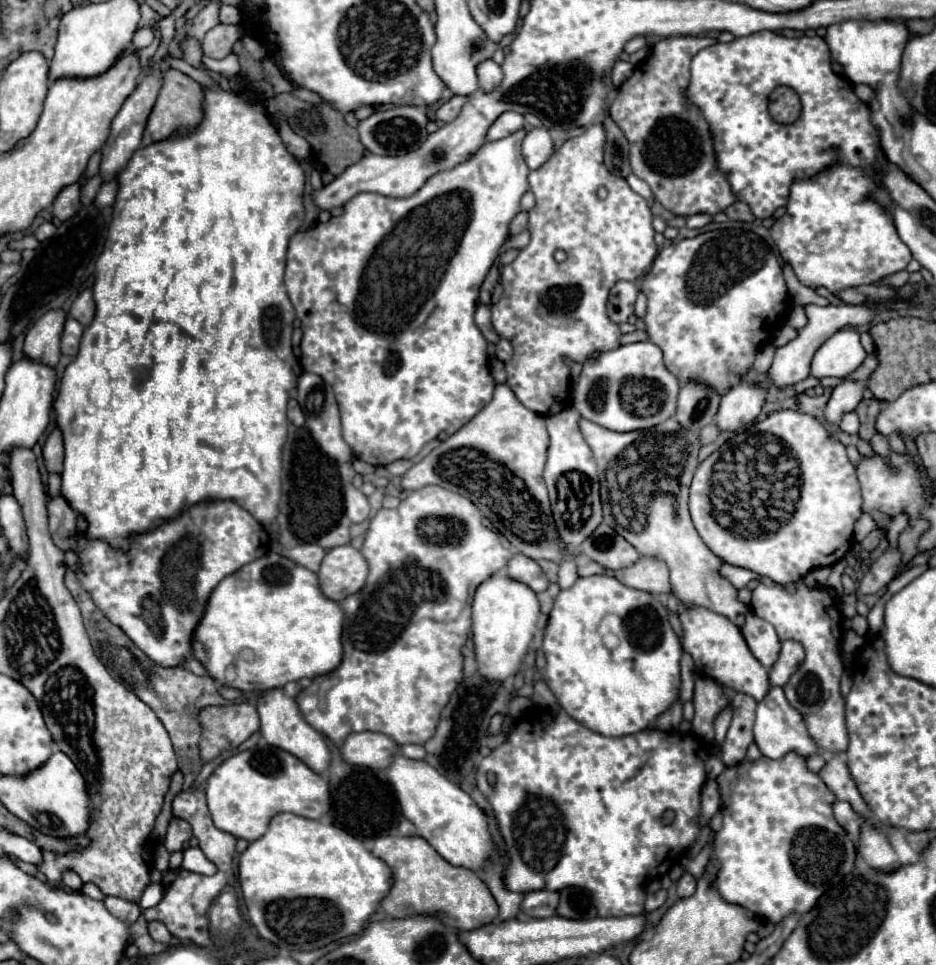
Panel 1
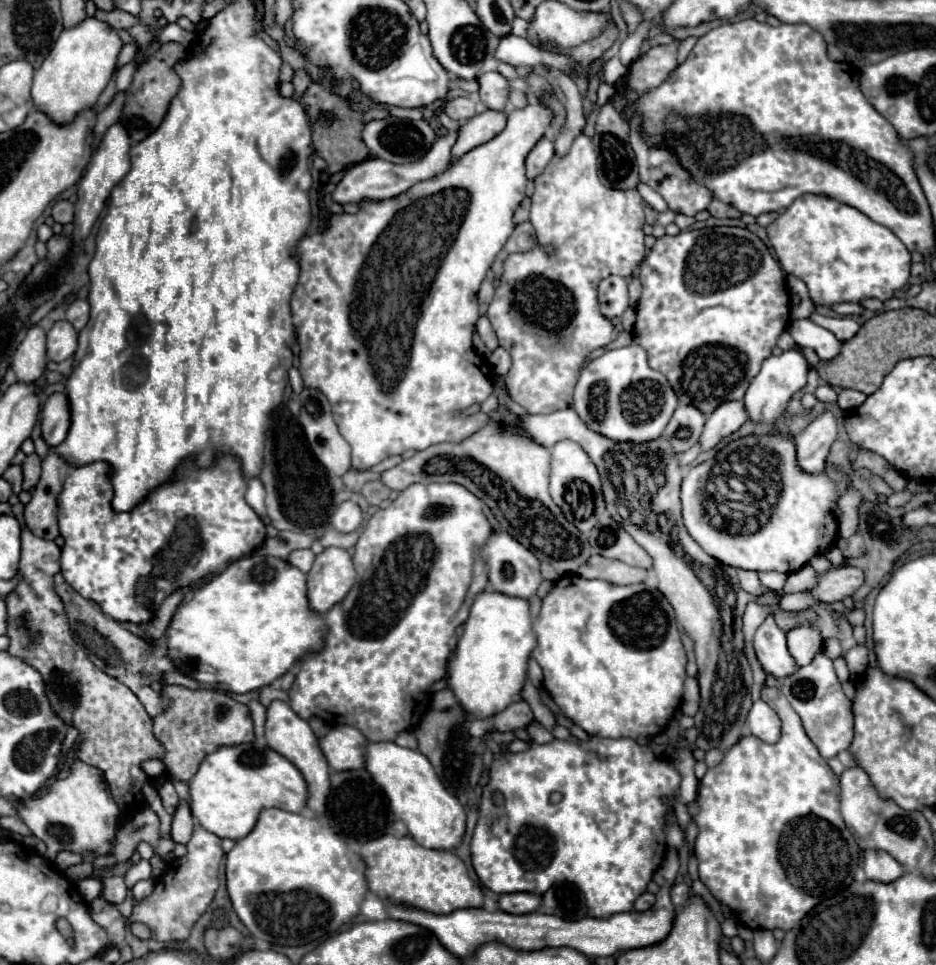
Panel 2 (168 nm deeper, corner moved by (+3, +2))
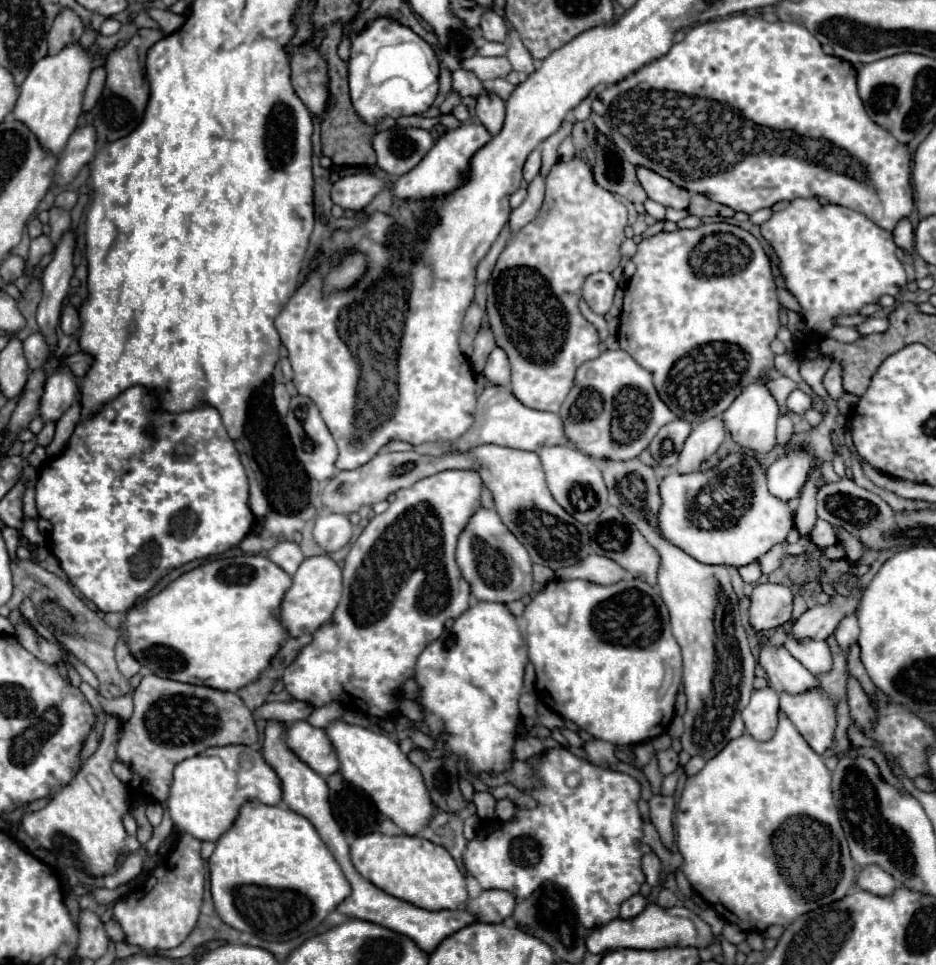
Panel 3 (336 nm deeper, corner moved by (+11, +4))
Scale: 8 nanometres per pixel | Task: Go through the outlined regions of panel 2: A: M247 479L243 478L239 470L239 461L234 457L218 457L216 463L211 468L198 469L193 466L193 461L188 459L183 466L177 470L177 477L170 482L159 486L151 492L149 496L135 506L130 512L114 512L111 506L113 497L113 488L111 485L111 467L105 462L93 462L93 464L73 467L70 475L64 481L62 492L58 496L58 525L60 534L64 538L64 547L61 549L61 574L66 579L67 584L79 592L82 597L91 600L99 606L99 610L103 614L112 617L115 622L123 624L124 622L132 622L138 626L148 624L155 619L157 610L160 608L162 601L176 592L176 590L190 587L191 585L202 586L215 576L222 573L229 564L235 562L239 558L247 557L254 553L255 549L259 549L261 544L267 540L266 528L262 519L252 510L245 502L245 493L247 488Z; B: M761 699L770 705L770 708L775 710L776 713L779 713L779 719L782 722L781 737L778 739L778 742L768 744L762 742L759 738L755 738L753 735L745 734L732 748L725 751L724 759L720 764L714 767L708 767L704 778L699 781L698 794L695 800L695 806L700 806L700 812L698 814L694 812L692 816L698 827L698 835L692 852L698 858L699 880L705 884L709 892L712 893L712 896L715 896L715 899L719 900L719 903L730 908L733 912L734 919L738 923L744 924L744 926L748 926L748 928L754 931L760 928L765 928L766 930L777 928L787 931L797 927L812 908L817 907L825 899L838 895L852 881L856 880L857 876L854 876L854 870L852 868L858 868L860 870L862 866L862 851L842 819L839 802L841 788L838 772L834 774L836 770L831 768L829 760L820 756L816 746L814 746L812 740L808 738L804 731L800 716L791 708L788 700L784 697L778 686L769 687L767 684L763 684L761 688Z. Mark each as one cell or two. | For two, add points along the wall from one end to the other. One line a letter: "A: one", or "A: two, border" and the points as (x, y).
A: one
B: one

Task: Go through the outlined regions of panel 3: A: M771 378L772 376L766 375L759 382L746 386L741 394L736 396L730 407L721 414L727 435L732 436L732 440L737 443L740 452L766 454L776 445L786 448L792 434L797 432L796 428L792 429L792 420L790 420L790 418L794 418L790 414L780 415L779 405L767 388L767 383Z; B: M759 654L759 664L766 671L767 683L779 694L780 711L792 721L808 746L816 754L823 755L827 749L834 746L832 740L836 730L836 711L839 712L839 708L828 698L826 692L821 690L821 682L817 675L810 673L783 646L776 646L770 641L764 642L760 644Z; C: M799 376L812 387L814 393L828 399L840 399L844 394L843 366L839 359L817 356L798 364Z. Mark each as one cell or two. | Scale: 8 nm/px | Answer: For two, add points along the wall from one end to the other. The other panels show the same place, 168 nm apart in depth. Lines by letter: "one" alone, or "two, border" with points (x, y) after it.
A: two, border (779, 414), (776, 421), (777, 444)
B: two, border (820, 688), (814, 687), (794, 694), (782, 691), (779, 695)
C: two, border (831, 359), (821, 379), (821, 384), (830, 398)

